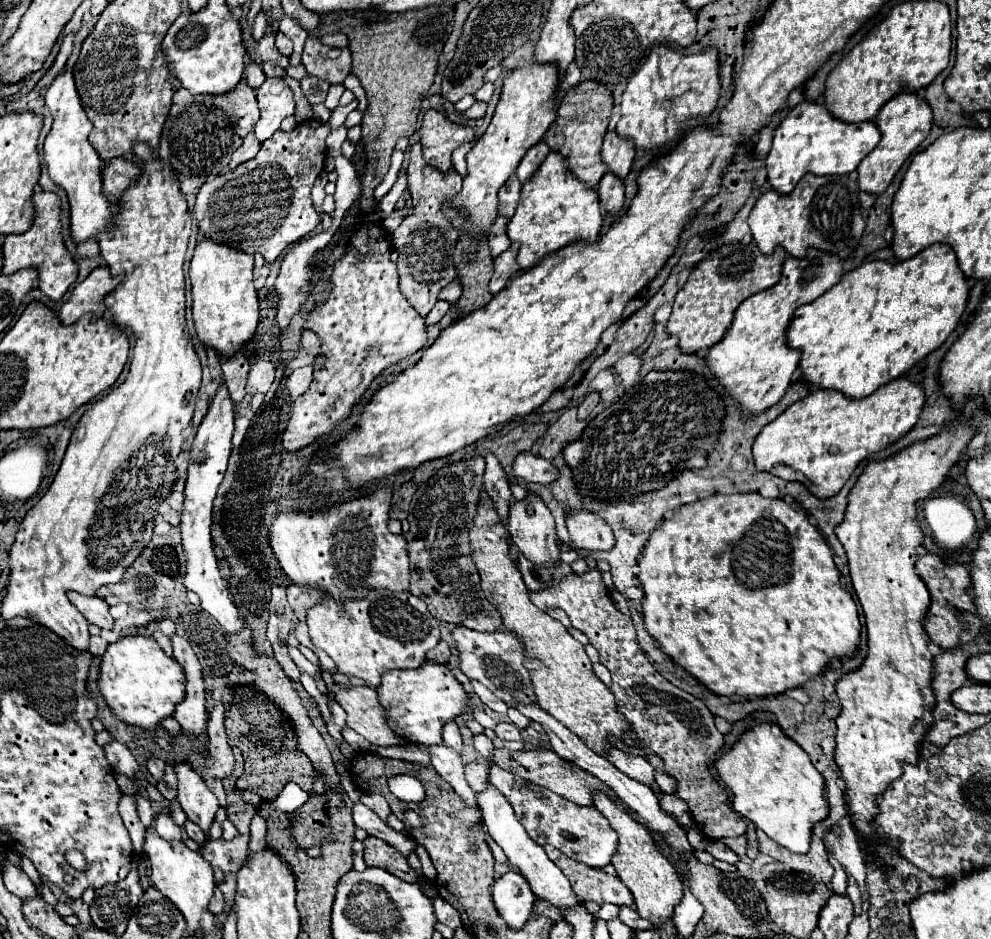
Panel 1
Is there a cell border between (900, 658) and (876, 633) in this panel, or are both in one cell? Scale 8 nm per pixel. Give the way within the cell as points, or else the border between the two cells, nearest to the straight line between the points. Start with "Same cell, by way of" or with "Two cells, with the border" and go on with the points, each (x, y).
Same cell, by way of (889, 645)

